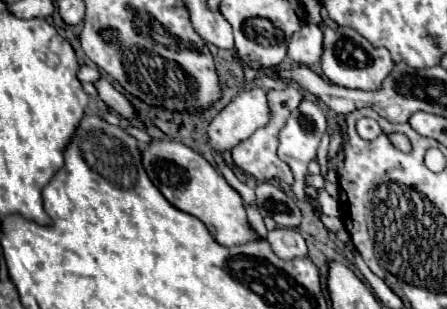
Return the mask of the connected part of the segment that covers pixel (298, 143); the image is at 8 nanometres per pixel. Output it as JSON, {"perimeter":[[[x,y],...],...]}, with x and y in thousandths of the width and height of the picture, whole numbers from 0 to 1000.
{"perimeter":[[[680,320],[680,327],[667,340],[667,353],[653,359],[653,372],[649,372],[649,385],[644,385],[644,398],[640,398],[640,411],[626,424],[622,508],[626,508],[631,521],[640,521],[640,528],[649,534],[649,547],[658,553],[662,592],[653,599],[653,625],[658,625],[658,638],[671,644],[671,650],[685,644],[685,618],[680,618],[680,599],[685,599],[685,592],[680,592],[685,540],[689,540],[689,528],[707,508],[707,482],[711,482],[711,469],[716,469],[716,450],[720,450],[725,424],[729,424],[729,372],[725,372],[725,359],[720,359],[707,333],[698,333],[698,327],[689,327],[689,320]]]}

